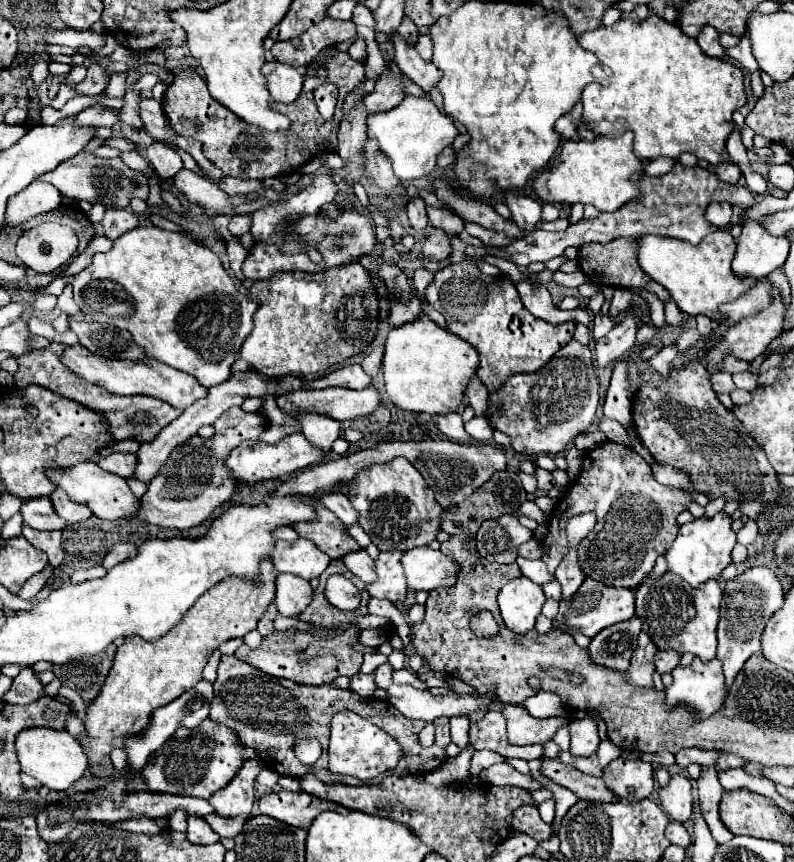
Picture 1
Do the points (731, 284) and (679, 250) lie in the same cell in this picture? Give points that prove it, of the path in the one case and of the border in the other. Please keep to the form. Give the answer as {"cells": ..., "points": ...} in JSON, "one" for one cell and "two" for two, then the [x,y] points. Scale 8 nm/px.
{"cells":"one","points":[[705,273]]}

